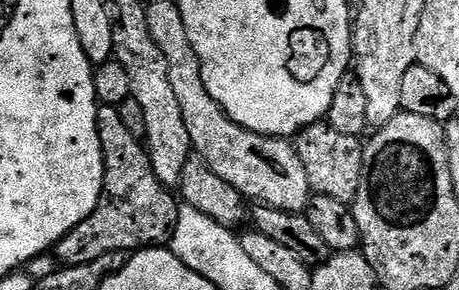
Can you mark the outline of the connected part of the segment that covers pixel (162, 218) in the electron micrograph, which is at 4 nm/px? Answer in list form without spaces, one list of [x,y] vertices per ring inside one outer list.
[[[100,105],[99,135],[105,164],[103,194],[93,213],[54,246],[53,254],[63,261],[60,263],[64,267],[89,264],[97,260],[97,256],[109,252],[134,252],[149,246],[163,246],[170,243],[177,224],[180,203],[176,195],[157,180],[146,145],[125,128],[125,120],[121,120],[116,107]]]

